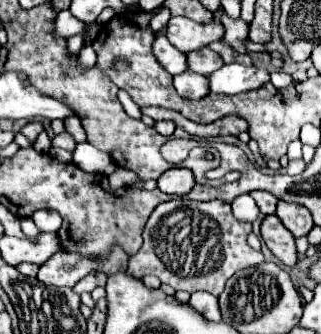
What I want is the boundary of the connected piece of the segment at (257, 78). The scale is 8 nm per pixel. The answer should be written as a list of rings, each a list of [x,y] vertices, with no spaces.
[[[229,63],[217,69],[215,73],[211,73],[207,79],[211,93],[235,95],[235,93],[259,89],[269,81],[269,73],[265,69],[245,67],[241,63]]]

